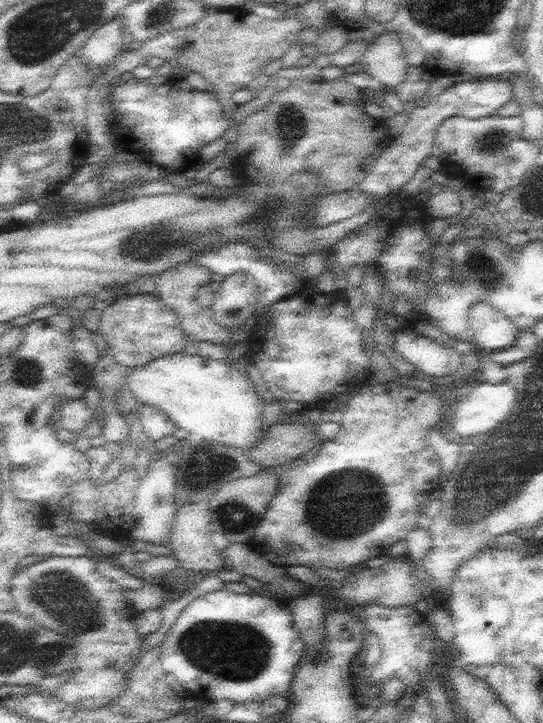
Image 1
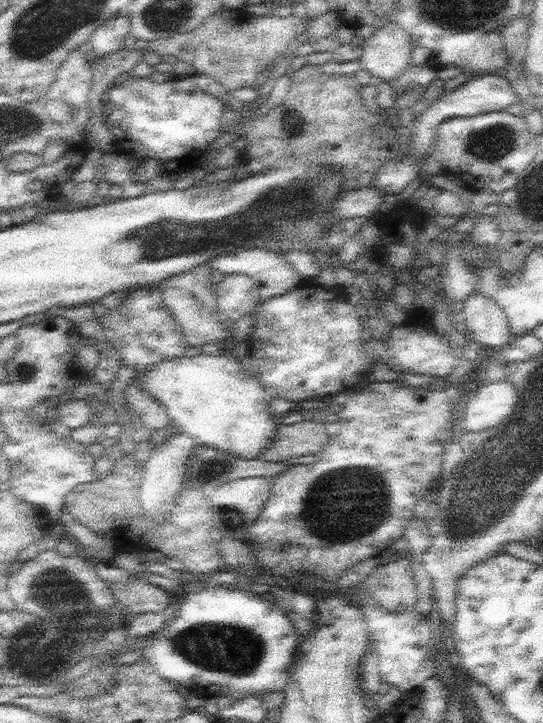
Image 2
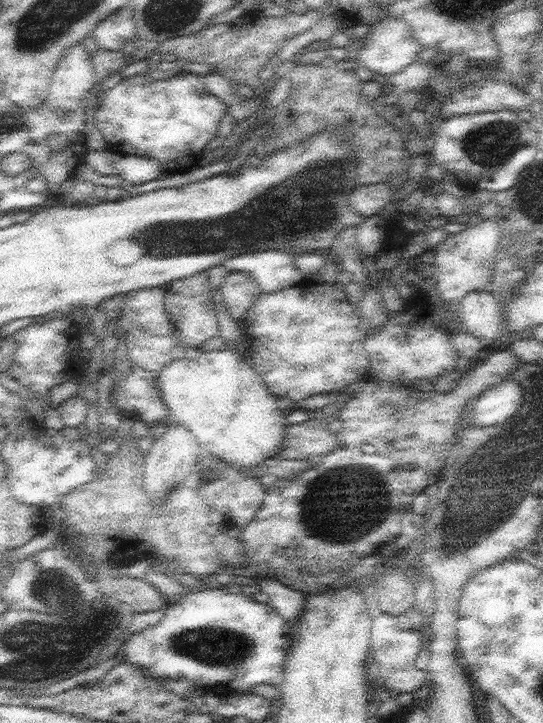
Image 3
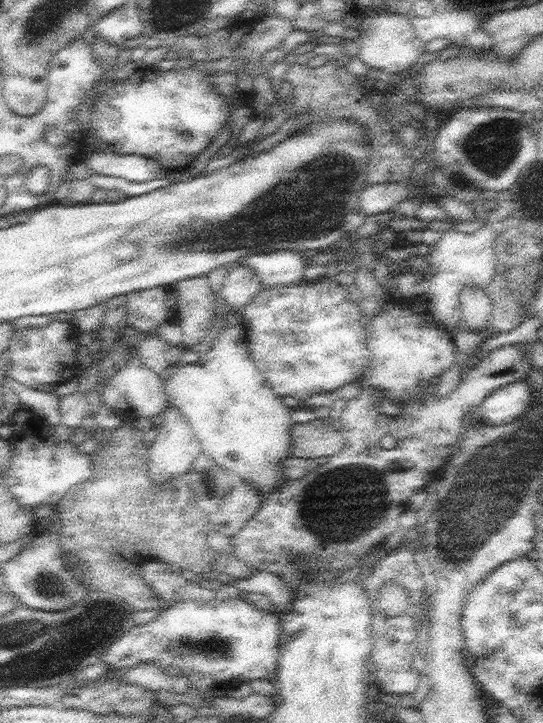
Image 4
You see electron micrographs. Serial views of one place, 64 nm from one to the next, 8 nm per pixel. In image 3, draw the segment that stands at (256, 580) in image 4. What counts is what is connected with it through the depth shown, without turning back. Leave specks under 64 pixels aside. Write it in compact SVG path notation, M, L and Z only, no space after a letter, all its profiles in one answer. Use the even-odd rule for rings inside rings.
M257 578L259 594L267 596L267 602L275 608L275 612L287 620L287 622L297 622L299 616L303 614L305 608L305 594L293 590L291 586L283 584L277 578Z

